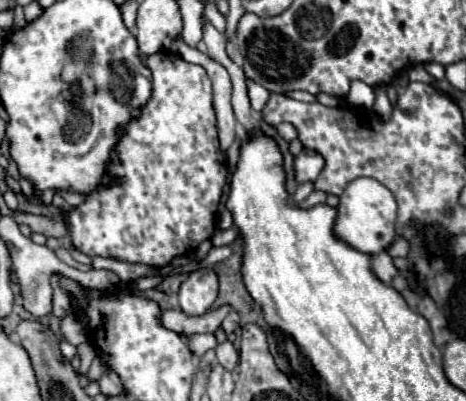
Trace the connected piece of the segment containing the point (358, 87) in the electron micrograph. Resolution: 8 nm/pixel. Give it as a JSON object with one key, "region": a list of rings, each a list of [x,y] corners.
{"region":[[[355,80],[355,84],[351,84],[351,90],[347,94],[347,100],[361,108],[361,110],[371,110],[373,102],[375,102],[375,90],[369,84],[363,84],[359,80]]]}

